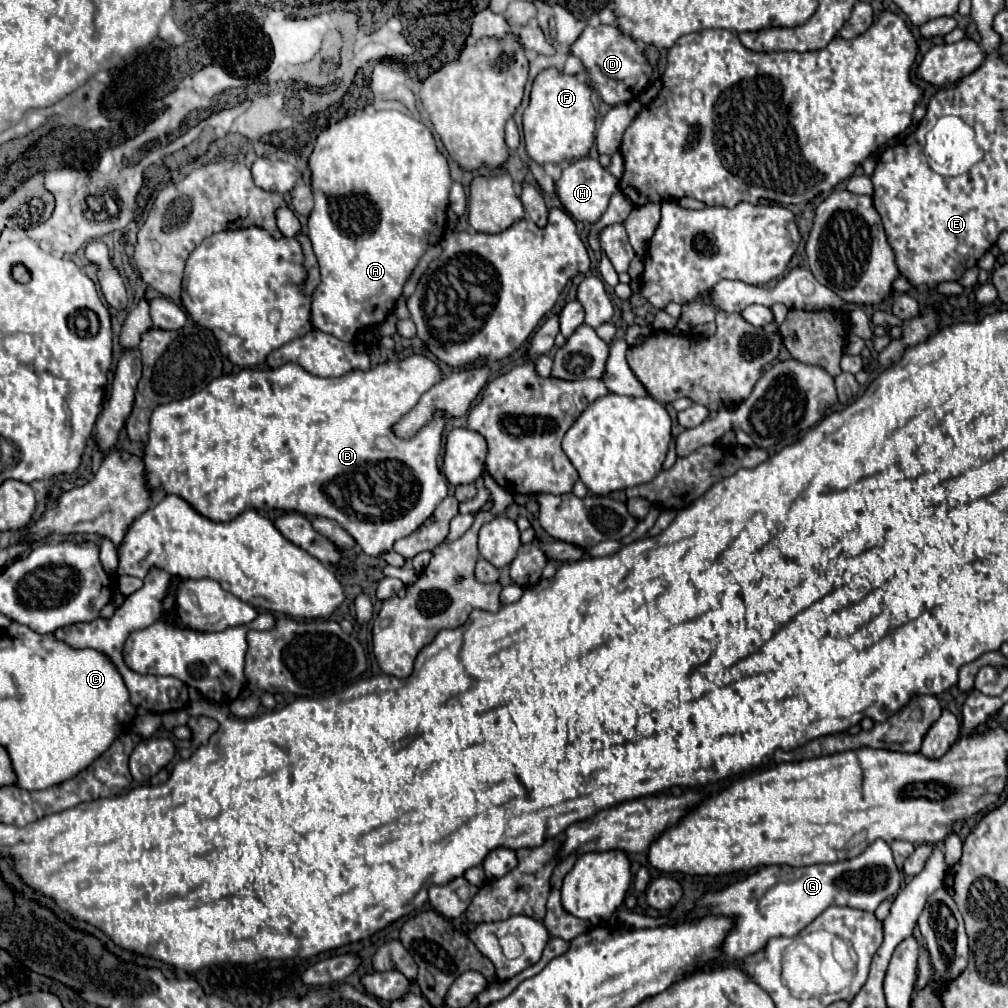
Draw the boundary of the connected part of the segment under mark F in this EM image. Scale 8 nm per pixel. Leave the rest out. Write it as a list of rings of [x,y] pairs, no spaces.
[[[556,68],[542,70],[530,92],[530,104],[524,110],[524,138],[526,150],[538,164],[578,160],[588,154],[594,144],[596,130],[596,108],[592,104],[592,86],[578,76],[562,74]]]

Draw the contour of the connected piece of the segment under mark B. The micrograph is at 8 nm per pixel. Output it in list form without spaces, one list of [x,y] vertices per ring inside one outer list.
[[[412,354],[408,358],[402,358],[398,362],[382,362],[376,364],[374,368],[368,370],[350,370],[344,376],[338,378],[320,378],[320,376],[312,376],[310,372],[306,372],[300,364],[284,364],[280,368],[248,368],[242,370],[238,374],[230,374],[230,376],[220,376],[216,380],[212,380],[204,390],[196,392],[190,398],[184,398],[180,402],[170,402],[170,404],[162,404],[160,408],[156,408],[152,412],[150,418],[150,440],[146,444],[146,452],[144,452],[144,464],[148,470],[148,488],[154,492],[154,498],[164,494],[178,494],[182,496],[194,510],[198,510],[202,516],[214,520],[214,522],[228,522],[234,520],[240,512],[244,512],[250,504],[256,510],[284,510],[284,512],[300,512],[306,516],[324,516],[330,518],[334,522],[338,522],[356,542],[358,546],[370,554],[370,556],[378,556],[384,558],[390,566],[404,566],[404,558],[396,552],[392,552],[392,544],[400,538],[410,536],[414,530],[418,530],[424,520],[428,516],[434,514],[436,506],[446,498],[448,494],[448,484],[446,478],[442,476],[440,468],[438,468],[438,456],[442,450],[442,432],[444,432],[444,412],[436,412],[434,418],[422,426],[418,430],[416,436],[404,440],[398,438],[392,430],[392,426],[396,422],[400,422],[400,418],[404,414],[408,414],[416,402],[420,400],[420,396],[424,392],[428,392],[434,384],[438,384],[442,380],[442,370],[438,368],[438,364],[426,356],[420,354]]]

